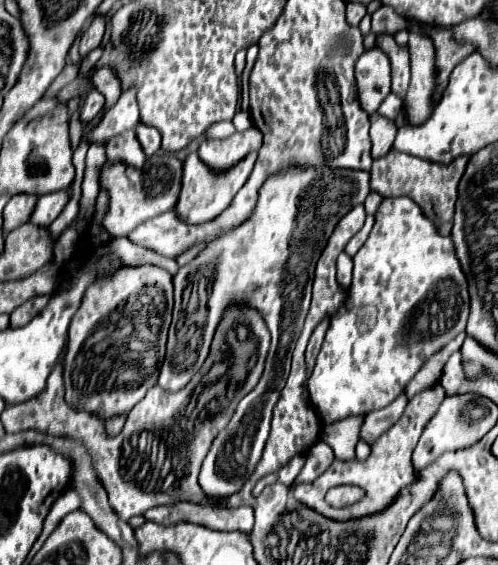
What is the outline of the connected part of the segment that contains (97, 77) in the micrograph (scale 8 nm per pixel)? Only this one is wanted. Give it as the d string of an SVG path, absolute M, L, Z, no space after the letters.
M103 66L99 70L95 70L93 82L95 82L97 90L105 97L105 104L101 112L106 113L117 102L117 98L121 94L119 76L115 76L115 70L111 66Z

